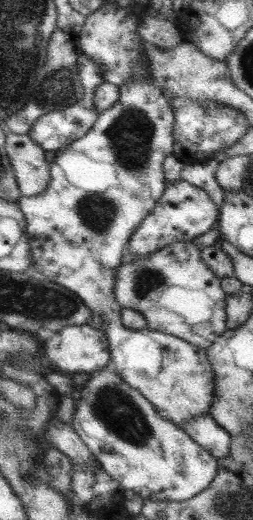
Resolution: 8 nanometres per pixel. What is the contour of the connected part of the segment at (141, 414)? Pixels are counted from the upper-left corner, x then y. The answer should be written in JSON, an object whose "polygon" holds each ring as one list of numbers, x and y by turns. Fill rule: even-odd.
{"polygon":[[113,367,92,371,90,378,84,376,79,390,81,396,70,425,101,468,124,489,151,501,182,502,208,488,215,479,217,458,158,412]]}

